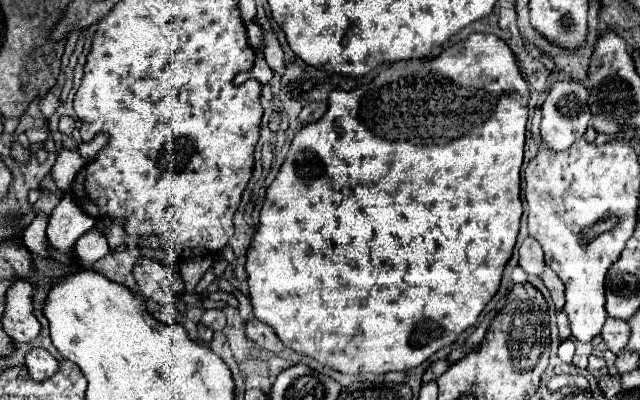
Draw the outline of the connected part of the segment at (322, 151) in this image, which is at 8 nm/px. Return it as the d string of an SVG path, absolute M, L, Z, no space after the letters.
M471 34L465 42L445 48L431 62L417 62L417 66L403 68L393 66L391 70L383 70L367 86L351 92L333 90L329 94L327 112L321 120L307 124L297 132L277 178L267 190L259 228L247 252L245 266L249 274L249 300L255 304L255 318L271 326L287 348L343 374L403 372L419 366L437 350L449 346L449 332L459 336L473 326L481 310L499 290L503 268L517 242L523 214L519 170L523 164L527 100L529 84L523 80L509 46L495 34Z

